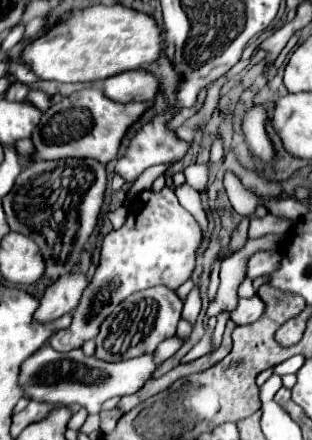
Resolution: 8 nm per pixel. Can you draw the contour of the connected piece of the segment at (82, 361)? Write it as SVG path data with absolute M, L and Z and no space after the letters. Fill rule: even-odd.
M42 345L36 353L32 353L22 365L18 383L24 391L24 397L40 403L62 403L62 405L80 405L88 413L98 413L100 405L112 397L124 397L140 391L144 383L152 377L152 373L160 367L154 361L154 353L146 353L134 359L124 361L102 361L98 357L86 357L82 349L60 353L50 345Z

